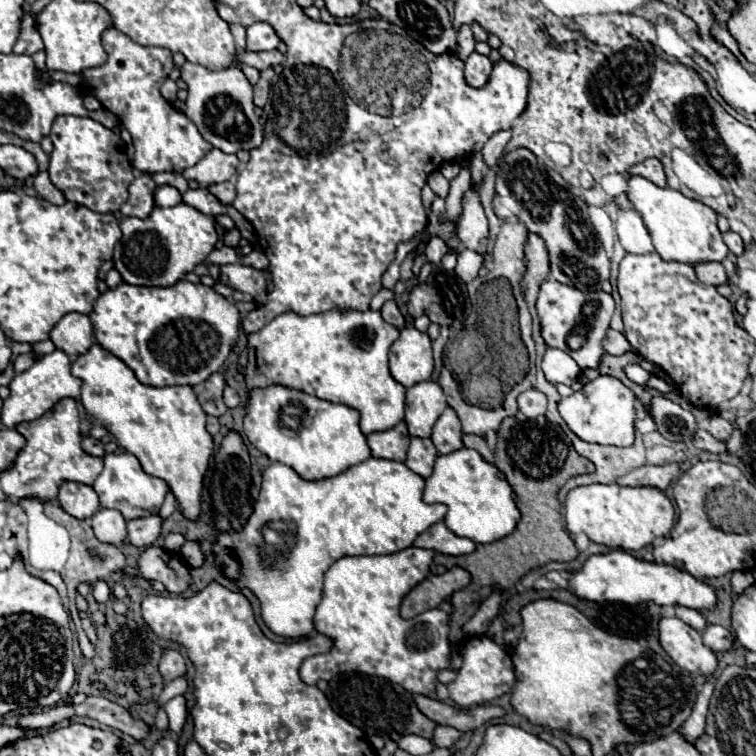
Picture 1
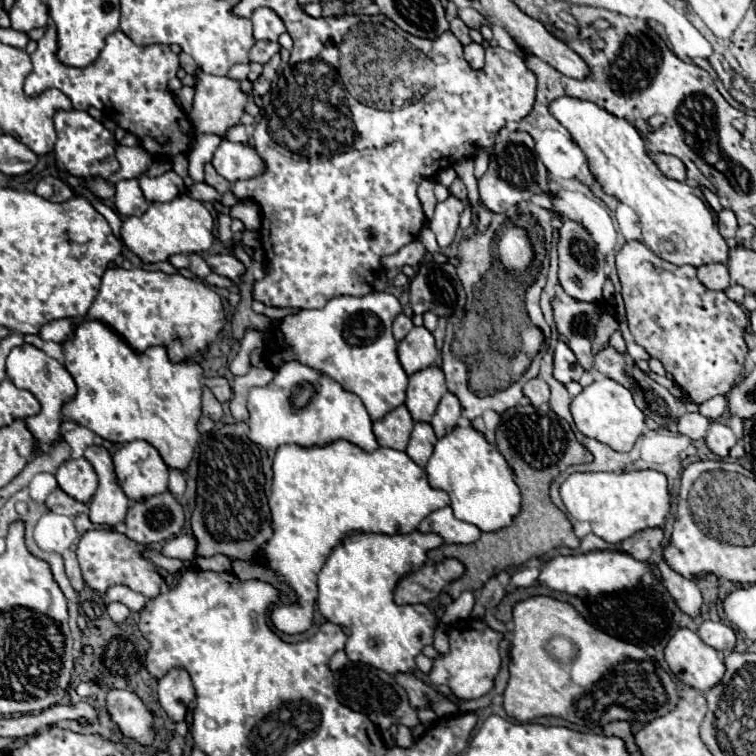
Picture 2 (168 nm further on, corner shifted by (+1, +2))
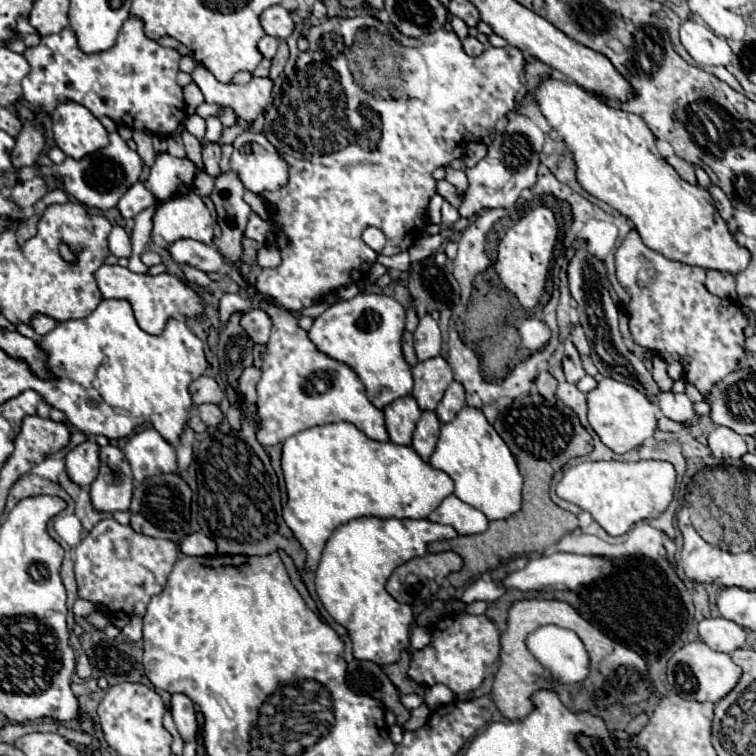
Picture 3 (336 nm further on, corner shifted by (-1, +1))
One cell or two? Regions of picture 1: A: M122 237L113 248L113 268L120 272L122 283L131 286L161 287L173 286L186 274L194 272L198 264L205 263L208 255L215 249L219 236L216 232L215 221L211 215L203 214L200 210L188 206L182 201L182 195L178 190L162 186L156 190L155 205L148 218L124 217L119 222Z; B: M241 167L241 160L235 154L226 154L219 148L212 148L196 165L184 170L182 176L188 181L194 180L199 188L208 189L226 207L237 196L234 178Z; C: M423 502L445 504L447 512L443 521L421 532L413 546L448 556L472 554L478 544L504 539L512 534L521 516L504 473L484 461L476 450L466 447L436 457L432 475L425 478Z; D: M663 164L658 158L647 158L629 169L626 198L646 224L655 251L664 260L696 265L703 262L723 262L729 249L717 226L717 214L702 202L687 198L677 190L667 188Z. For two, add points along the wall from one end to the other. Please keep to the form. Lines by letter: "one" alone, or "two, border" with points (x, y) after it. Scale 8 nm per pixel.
A: two, border (182, 201), (171, 206), (155, 205)
B: two, border (233, 180), (214, 183), (206, 188)
C: two, border (443, 521), (451, 531), (457, 535), (468, 537), (476, 544)
D: two, border (629, 176), (640, 175), (658, 186), (666, 187)

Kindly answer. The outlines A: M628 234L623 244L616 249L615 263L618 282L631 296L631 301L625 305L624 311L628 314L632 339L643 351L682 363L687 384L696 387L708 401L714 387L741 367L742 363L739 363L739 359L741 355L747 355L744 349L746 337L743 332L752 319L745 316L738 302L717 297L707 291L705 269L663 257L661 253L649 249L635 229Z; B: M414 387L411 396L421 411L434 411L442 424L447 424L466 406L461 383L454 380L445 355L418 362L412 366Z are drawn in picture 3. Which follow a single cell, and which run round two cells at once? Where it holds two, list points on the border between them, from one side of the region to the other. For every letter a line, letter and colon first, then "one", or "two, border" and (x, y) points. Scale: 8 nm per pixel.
A: one
B: two, border (454, 380), (446, 388), (434, 410)

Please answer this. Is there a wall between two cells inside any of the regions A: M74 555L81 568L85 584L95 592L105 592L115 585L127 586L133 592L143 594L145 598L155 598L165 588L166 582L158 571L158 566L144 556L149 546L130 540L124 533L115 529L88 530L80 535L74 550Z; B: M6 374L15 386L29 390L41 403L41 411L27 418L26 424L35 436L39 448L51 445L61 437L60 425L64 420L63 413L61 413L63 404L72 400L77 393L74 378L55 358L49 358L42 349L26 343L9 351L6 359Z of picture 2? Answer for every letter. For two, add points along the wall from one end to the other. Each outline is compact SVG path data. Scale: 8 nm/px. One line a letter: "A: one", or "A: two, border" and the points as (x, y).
A: one
B: one

